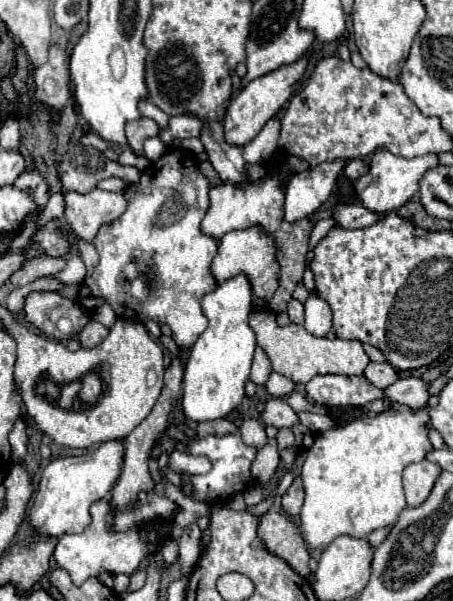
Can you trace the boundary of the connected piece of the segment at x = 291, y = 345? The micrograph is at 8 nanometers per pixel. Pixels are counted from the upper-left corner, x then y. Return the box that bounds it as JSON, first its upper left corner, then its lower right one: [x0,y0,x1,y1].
[250,308,370,384]

